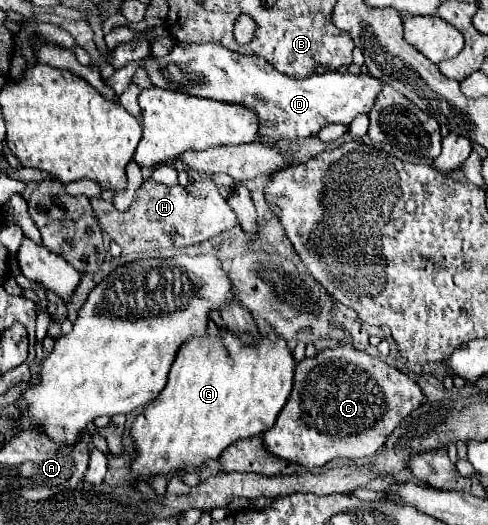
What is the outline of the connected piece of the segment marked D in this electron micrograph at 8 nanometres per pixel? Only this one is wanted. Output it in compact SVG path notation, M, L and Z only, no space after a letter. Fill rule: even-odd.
M175 44L171 54L165 58L147 58L141 62L141 68L147 70L147 76L155 88L163 90L175 90L191 96L201 96L201 98L211 98L211 100L221 100L221 102L235 102L249 106L259 114L259 124L263 126L261 136L279 140L279 138L305 138L311 134L317 134L323 126L327 124L351 124L351 120L357 114L369 112L375 94L379 94L381 86L379 80L369 76L369 74L341 74L341 72L325 72L325 74L315 74L305 80L295 80L279 74L275 68L267 66L263 58L259 56L241 56L235 54L223 46L215 44Z

